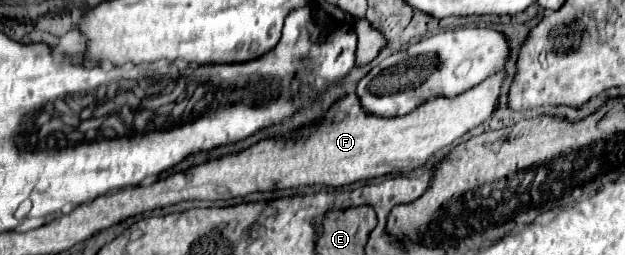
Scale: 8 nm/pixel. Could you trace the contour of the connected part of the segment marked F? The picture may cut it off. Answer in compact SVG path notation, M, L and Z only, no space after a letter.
M506 72L492 76L490 80L484 80L482 84L478 84L478 88L472 88L470 92L464 92L462 96L456 98L438 98L438 100L430 100L426 104L422 104L420 108L416 108L410 114L404 116L394 116L394 118L384 118L384 116L376 116L370 114L362 108L360 98L352 92L348 96L344 96L340 102L336 102L326 118L320 122L320 126L316 130L310 130L308 136L304 138L296 138L290 142L276 142L276 140L264 140L258 142L246 150L242 150L240 154L234 156L224 156L220 160L210 160L206 164L194 166L190 170L186 170L186 176L174 174L168 176L166 180L150 186L148 190L144 190L146 196L138 196L138 204L134 200L130 200L126 206L122 202L116 204L118 212L144 212L144 210L154 210L154 208L162 208L162 206L170 206L170 204L178 204L182 200L188 198L210 198L210 200L228 200L228 198L236 198L236 196L246 196L252 192L268 192L268 190L276 190L276 188L298 188L298 186L314 186L314 184L322 184L322 186L346 186L346 184L354 184L358 180L370 180L370 178L378 178L378 176L388 176L394 172L410 172L416 170L420 166L424 166L428 162L430 156L434 156L438 150L446 148L448 144L452 144L454 140L462 138L466 132L470 132L472 128L480 126L484 120L492 118L496 108L498 108L498 98L500 98L500 86L506 80Z

